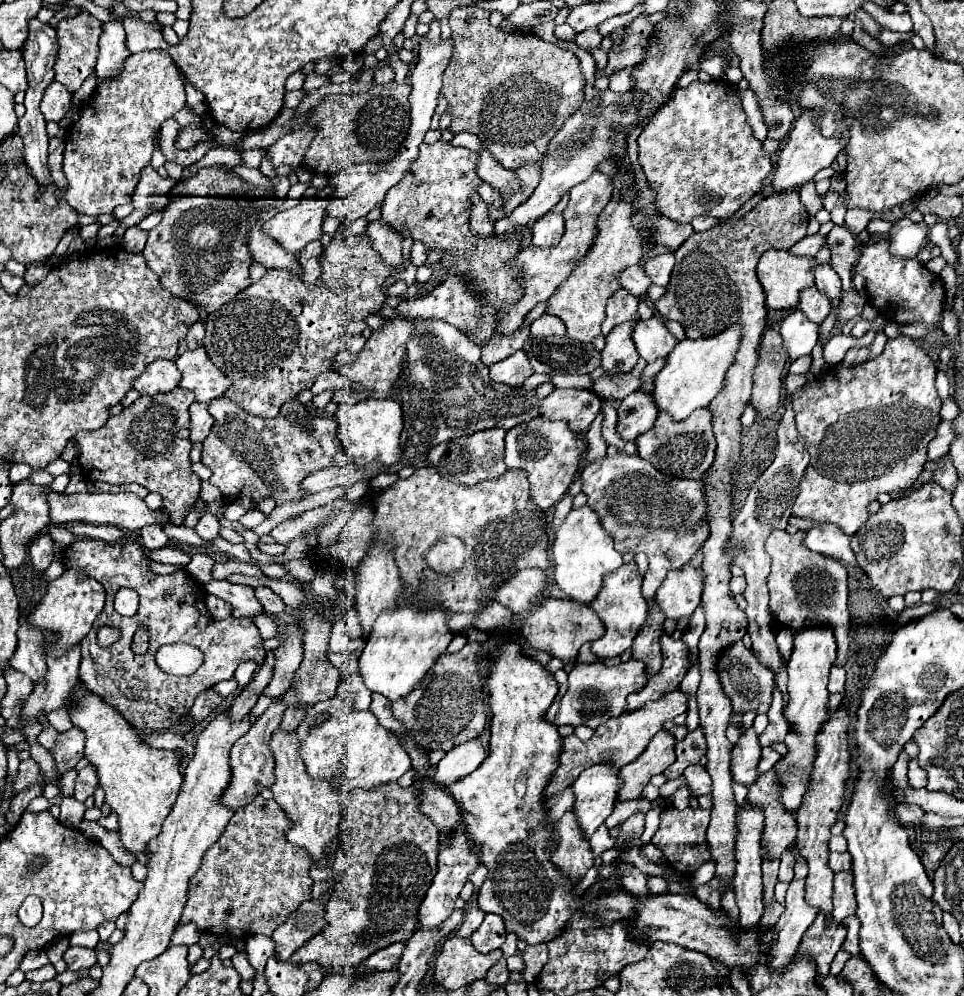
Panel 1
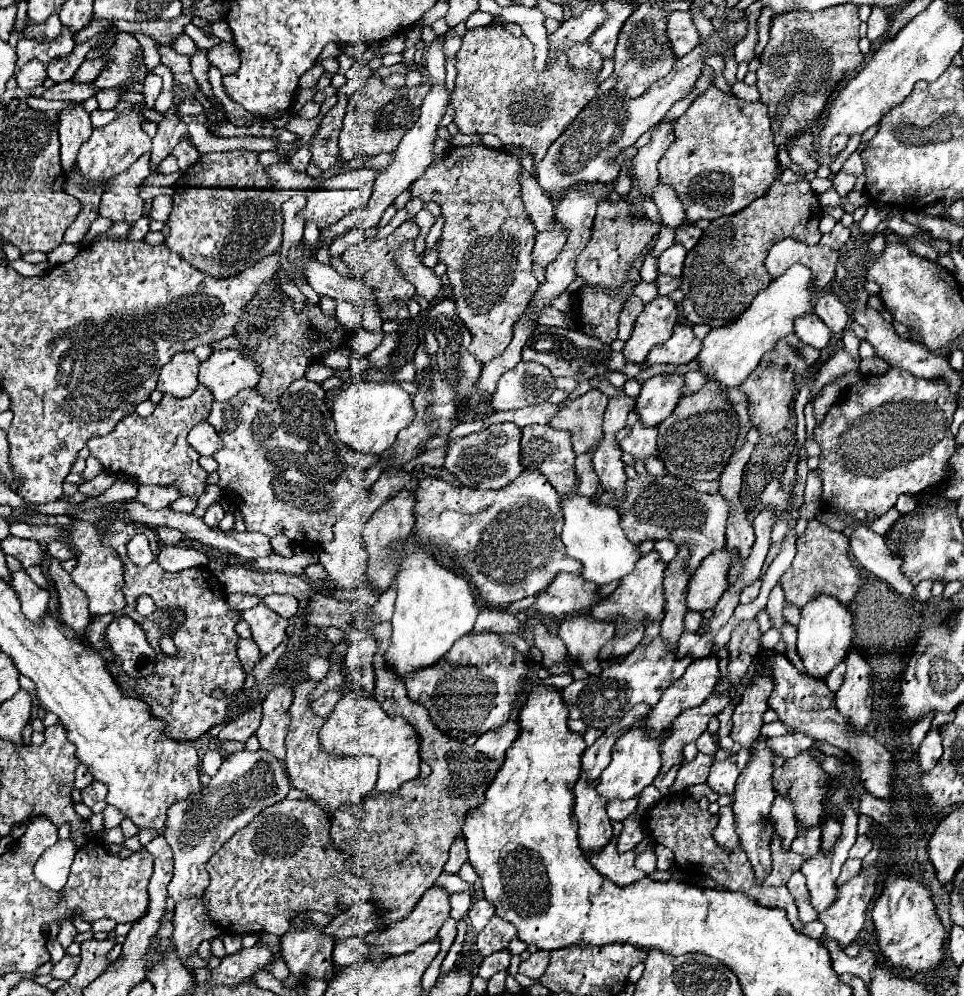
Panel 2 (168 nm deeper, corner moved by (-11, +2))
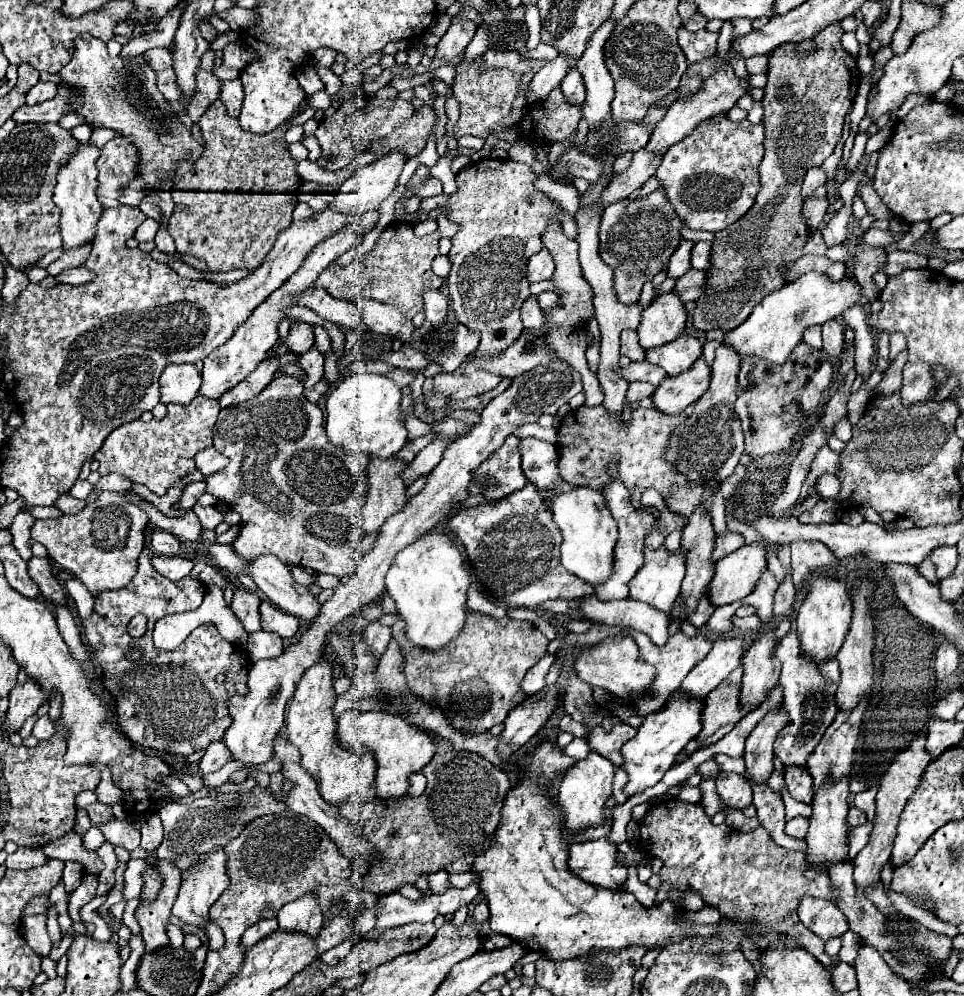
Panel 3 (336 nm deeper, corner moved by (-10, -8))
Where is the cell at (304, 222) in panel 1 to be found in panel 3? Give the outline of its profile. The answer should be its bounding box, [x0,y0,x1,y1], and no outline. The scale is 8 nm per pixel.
[330,151,404,215]

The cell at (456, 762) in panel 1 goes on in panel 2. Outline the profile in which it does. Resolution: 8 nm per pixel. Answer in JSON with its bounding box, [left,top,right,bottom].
[473,719,519,763]

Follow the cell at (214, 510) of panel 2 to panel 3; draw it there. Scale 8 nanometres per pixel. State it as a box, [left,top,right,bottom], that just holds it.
[194,505,222,529]

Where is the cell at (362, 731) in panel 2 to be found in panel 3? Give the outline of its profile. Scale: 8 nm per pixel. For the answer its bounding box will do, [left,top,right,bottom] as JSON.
[336,711,434,799]

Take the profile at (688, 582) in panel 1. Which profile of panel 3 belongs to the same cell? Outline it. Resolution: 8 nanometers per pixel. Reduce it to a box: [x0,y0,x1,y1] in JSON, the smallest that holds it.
[708,543,766,607]

